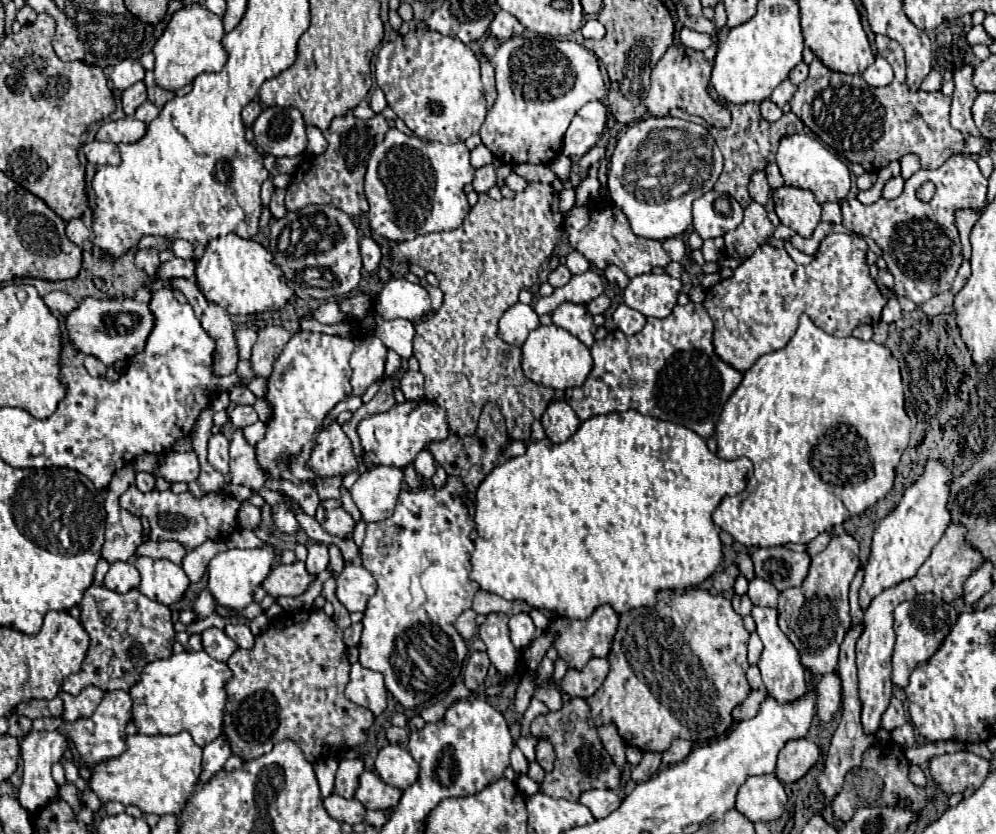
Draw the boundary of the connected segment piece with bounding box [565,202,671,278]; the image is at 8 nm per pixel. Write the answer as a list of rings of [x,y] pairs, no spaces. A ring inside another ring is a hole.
[[[591,202],[589,206],[583,206],[583,208],[577,208],[577,206],[571,208],[565,216],[565,230],[569,234],[571,246],[577,252],[581,252],[599,270],[605,270],[607,264],[615,264],[629,278],[635,278],[639,274],[649,274],[651,268],[655,268],[655,266],[665,268],[671,262],[669,256],[665,254],[661,242],[635,236],[629,226],[627,216],[611,202],[609,204]]]

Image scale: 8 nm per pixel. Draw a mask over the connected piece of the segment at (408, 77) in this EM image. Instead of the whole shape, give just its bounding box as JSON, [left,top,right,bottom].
[375,28,487,144]

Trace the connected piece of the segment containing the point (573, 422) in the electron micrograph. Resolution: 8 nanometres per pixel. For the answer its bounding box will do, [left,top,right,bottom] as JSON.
[541,400,581,444]

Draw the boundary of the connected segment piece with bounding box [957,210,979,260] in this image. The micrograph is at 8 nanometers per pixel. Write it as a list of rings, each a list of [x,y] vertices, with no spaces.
[[[959,210],[957,212],[957,228],[959,228],[959,234],[961,234],[961,242],[963,242],[963,258],[969,260],[971,256],[971,244],[969,244],[969,232],[971,228],[975,226],[979,214],[973,212],[973,210]]]

